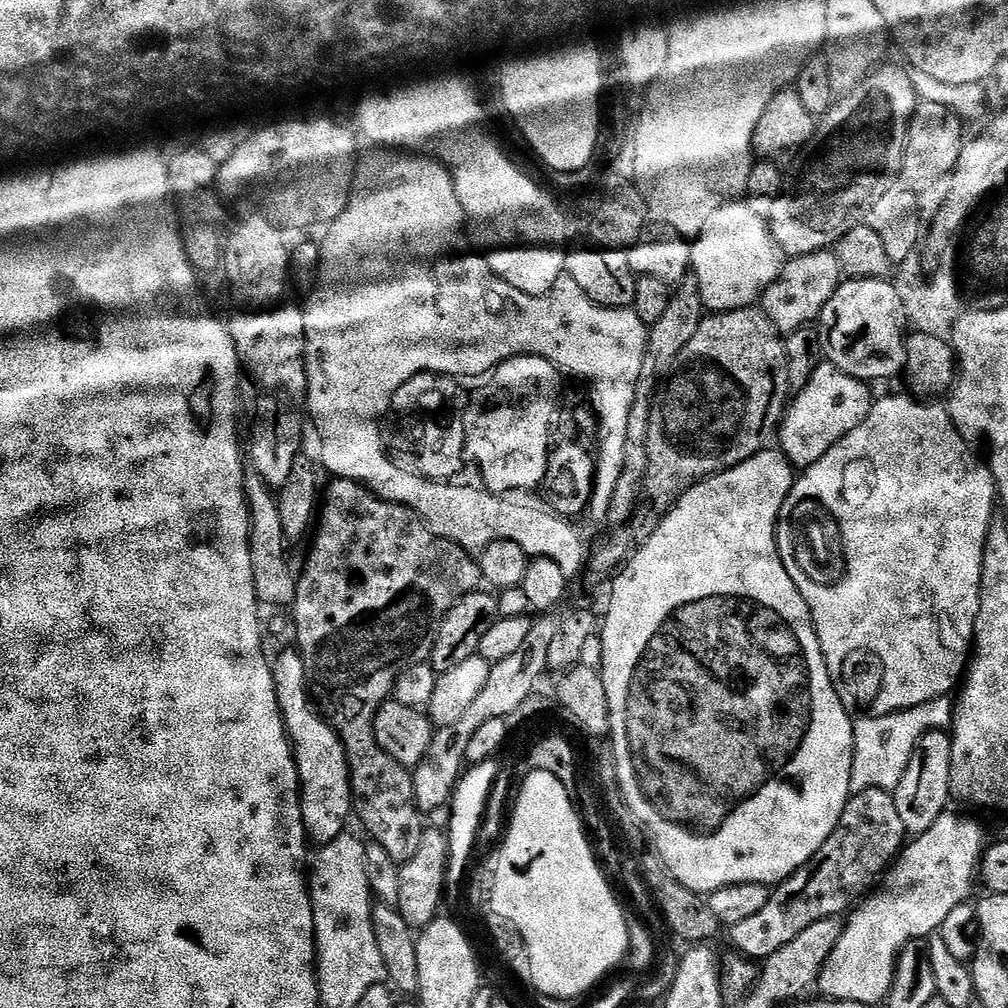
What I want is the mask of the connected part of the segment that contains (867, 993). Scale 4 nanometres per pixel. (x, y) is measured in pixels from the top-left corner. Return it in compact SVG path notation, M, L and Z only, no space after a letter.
M944 811L938 822L930 826L930 830L915 837L901 851L894 861L894 867L883 877L879 887L847 917L842 938L838 938L838 946L834 946L830 958L826 958L826 966L822 966L820 971L818 992L821 997L883 1005L894 982L896 959L900 951L912 940L924 940L932 936L942 922L946 922L946 914L950 914L950 910L973 899L972 887L978 884L980 857L984 855L986 839L978 821L952 811Z

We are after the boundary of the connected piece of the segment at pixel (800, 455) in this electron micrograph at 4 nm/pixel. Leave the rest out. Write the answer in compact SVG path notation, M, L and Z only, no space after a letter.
M823 362L814 370L805 388L795 393L778 429L779 451L792 463L793 469L814 466L814 462L842 442L850 430L858 430L858 426L866 422L874 403L874 395L868 388L871 387L865 381L838 370L830 363Z

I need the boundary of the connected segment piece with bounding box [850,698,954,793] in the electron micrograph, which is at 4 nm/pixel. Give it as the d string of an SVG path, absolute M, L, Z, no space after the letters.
M951 699L931 700L922 706L904 708L883 718L860 718L851 725L854 730L854 754L850 786L853 793L866 790L869 786L895 786L906 770L916 749L916 743L927 732L944 730L951 725L954 704Z

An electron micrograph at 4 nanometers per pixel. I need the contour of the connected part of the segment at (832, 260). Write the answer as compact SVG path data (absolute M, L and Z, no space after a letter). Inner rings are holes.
M825 250L806 256L791 257L778 274L776 281L764 291L762 307L766 318L770 318L770 322L781 334L789 334L800 328L815 325L826 302L834 298L841 282L842 273L835 251Z

